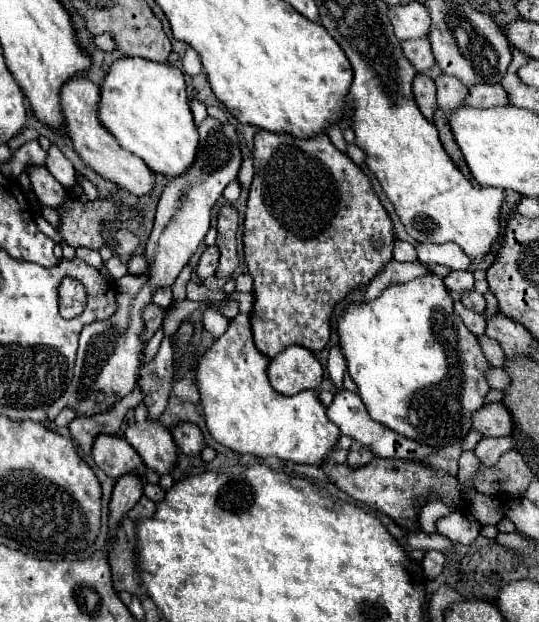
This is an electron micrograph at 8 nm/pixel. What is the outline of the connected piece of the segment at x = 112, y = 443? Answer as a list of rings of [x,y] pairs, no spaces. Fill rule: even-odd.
[[[100,434],[94,442],[92,456],[94,456],[96,466],[102,468],[110,478],[118,480],[120,476],[130,474],[130,472],[140,476],[142,480],[146,476],[146,466],[142,464],[142,458],[124,438]]]

